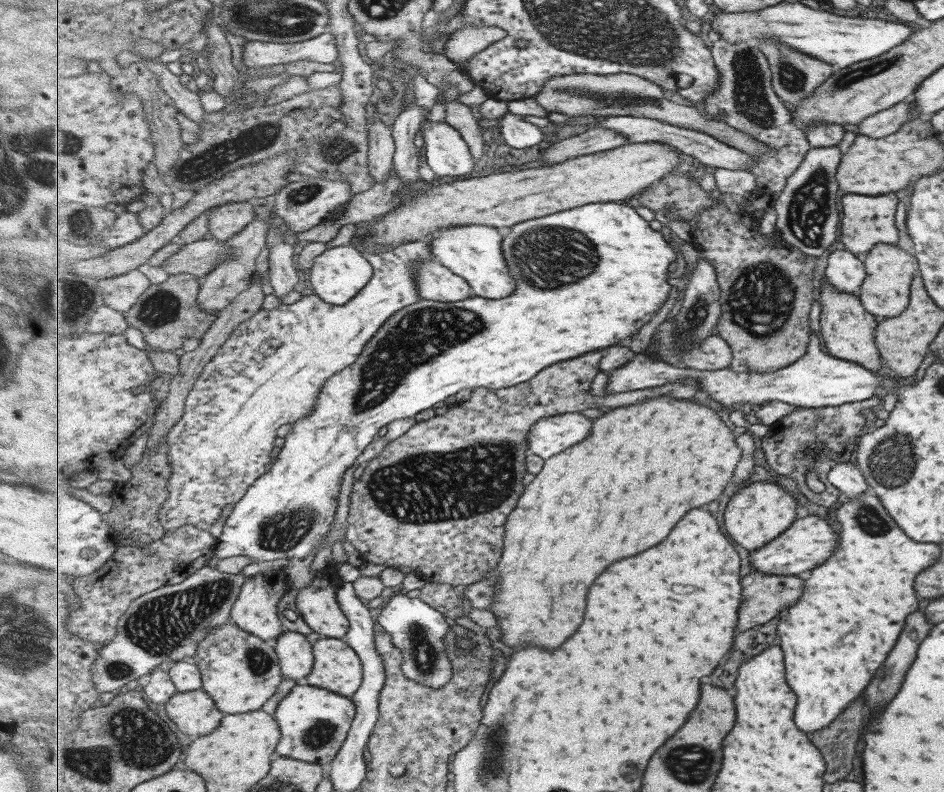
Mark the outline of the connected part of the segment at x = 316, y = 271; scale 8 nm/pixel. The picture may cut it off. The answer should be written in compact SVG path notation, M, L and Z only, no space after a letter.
M341 245L326 249L323 254L314 258L311 268L310 282L313 292L317 293L325 302L335 306L343 306L353 300L374 277L374 266L367 259L366 254L353 245Z

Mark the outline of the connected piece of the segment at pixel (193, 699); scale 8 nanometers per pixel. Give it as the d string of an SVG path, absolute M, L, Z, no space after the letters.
M203 689L177 692L164 706L163 714L192 739L214 733L226 715Z

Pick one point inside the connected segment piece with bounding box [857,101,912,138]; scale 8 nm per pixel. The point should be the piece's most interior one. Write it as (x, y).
(885, 122)

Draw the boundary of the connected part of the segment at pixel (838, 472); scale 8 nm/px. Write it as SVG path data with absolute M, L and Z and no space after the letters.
M853 463L835 464L826 474L826 480L847 498L857 498L861 492L869 490L861 471Z

